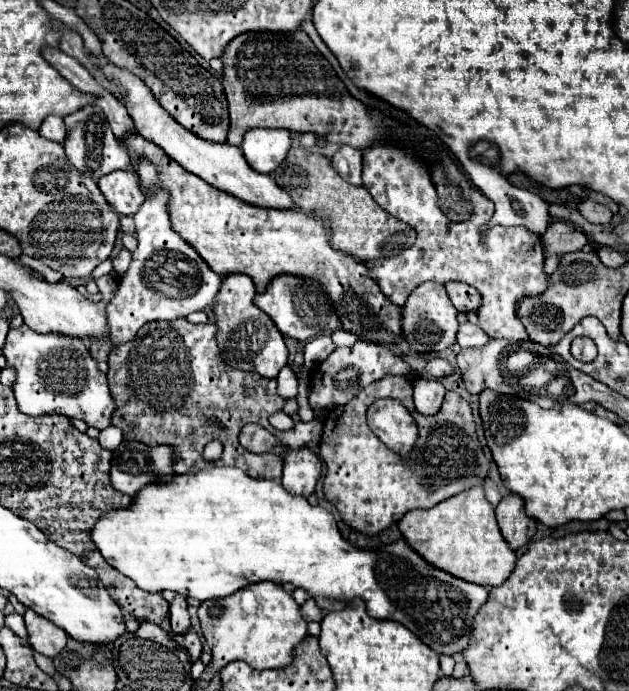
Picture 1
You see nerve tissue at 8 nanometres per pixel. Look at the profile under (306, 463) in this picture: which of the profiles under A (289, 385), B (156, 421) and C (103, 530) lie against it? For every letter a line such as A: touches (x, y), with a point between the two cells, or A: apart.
A: apart
B: touches (282, 467)
C: touches (289, 492)

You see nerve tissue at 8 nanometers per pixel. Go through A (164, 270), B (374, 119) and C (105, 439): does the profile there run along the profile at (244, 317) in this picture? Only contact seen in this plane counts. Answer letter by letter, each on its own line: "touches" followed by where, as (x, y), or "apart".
A: touches (217, 292)
B: apart
C: apart

